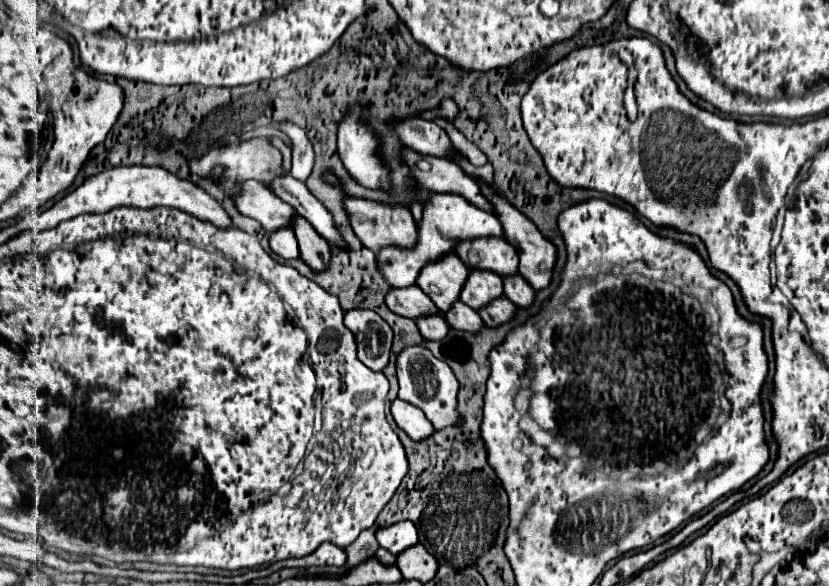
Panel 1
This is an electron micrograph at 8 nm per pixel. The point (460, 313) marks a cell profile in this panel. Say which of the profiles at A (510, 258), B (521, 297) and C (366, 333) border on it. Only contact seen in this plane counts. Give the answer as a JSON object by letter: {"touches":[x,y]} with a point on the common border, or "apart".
{"A":"apart","B":"apart","C":"apart"}

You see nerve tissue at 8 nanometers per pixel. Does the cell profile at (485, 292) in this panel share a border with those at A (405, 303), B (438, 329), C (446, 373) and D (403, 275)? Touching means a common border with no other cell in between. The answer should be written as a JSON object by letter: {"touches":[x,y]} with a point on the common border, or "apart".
{"A":"apart","B":"apart","C":"apart","D":"apart"}

